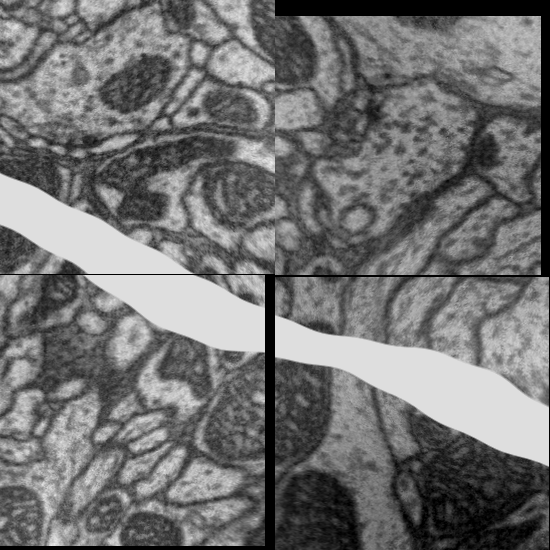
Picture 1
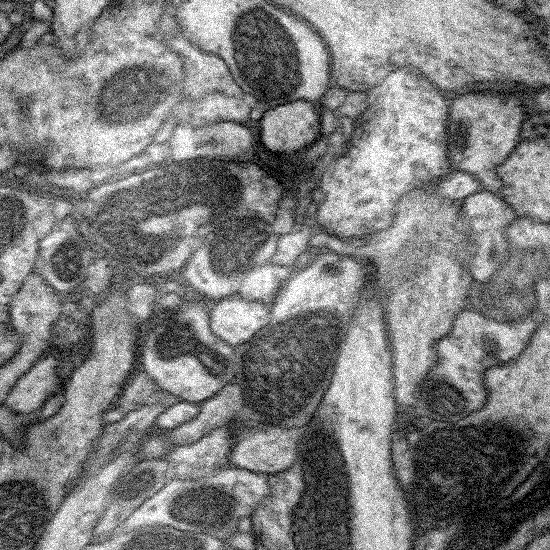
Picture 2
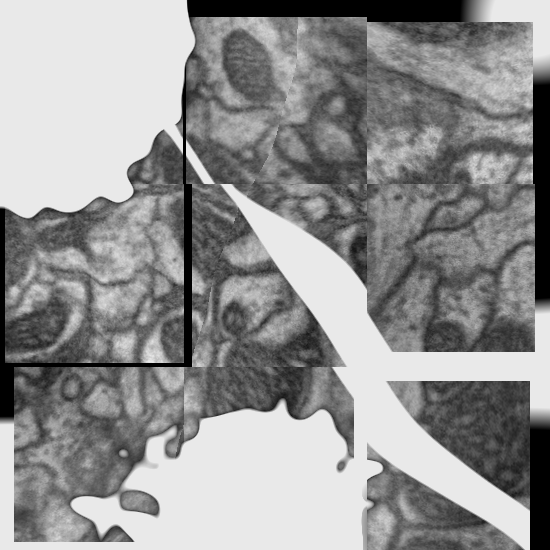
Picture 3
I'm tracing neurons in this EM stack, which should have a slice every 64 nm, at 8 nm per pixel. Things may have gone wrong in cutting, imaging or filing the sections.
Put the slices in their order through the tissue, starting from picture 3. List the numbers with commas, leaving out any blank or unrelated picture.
3, 1, 2

